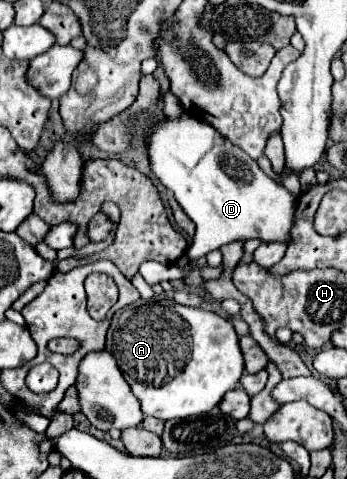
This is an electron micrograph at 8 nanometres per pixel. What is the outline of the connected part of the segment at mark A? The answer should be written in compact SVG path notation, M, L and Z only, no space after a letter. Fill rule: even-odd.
M172 298L126 308L118 314L112 326L112 354L118 362L122 376L130 384L134 396L140 400L142 412L146 416L156 416L162 420L188 418L210 412L218 404L222 412L236 420L246 418L250 412L250 396L238 386L240 376L244 374L244 358L240 352L238 334L234 332L234 326L226 318L214 312L182 306L176 304Z

